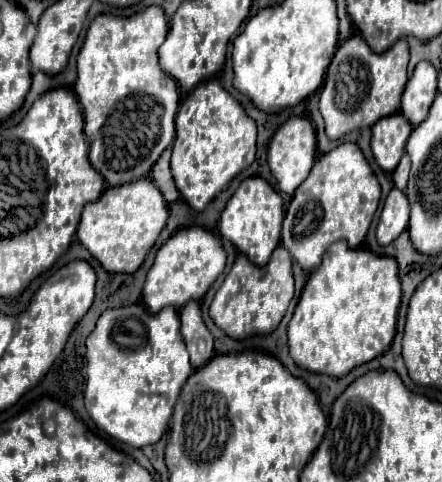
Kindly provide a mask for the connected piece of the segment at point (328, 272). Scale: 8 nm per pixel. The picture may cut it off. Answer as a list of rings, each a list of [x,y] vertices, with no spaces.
[[[344,241],[328,247],[322,265],[312,271],[302,289],[300,301],[288,323],[288,353],[300,369],[324,373],[330,377],[344,377],[354,367],[364,365],[390,349],[396,331],[396,311],[400,305],[398,263],[392,257],[374,255],[368,249],[350,249]]]

